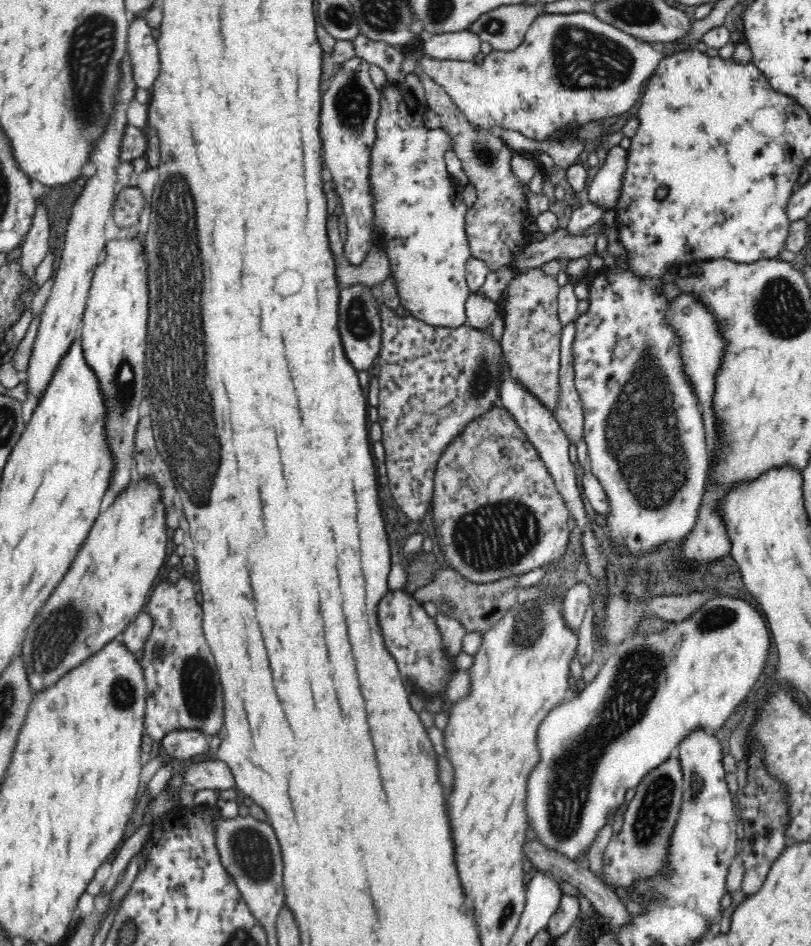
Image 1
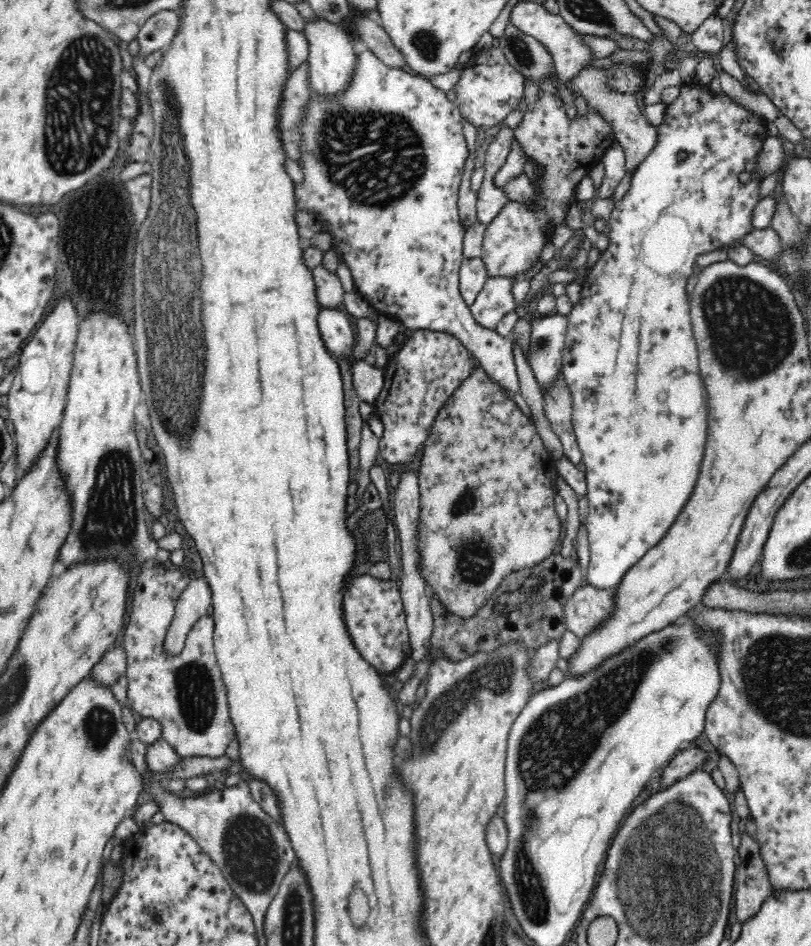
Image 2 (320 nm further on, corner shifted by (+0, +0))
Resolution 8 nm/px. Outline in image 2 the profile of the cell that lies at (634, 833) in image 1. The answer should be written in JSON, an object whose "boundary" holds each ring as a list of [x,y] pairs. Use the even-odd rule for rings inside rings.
{"boundary":[[[688,747],[680,750],[675,757],[662,770],[662,782],[656,783],[660,790],[668,788],[670,784],[674,784],[676,780],[684,778],[686,775],[692,774],[711,758],[707,751],[700,747]]]}

